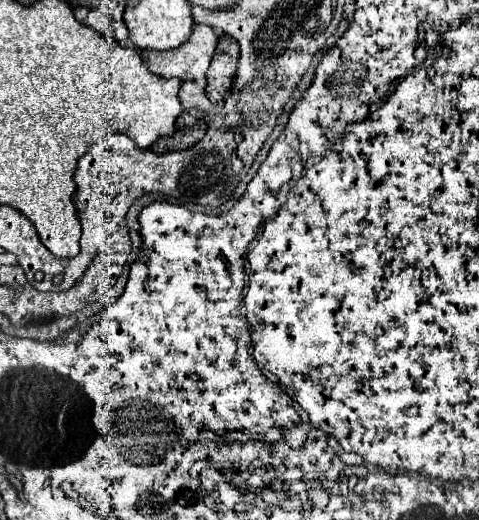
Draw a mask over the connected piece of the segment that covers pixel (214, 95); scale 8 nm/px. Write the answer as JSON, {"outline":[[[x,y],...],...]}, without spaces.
{"outline":[[[224,36],[220,38],[216,46],[216,54],[212,58],[210,70],[208,70],[208,86],[206,86],[206,96],[210,98],[212,104],[218,104],[224,100],[226,90],[230,90],[234,76],[236,76],[236,64],[238,64],[238,42],[232,38]]]}

